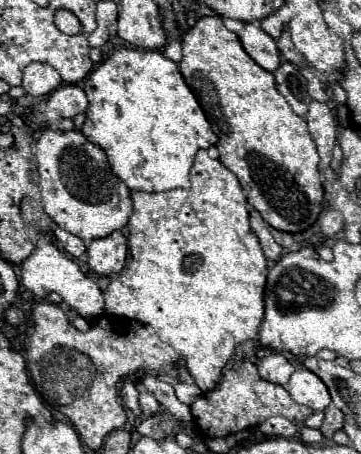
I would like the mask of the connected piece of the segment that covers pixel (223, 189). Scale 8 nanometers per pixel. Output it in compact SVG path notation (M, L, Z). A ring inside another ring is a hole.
M198 150L196 158L194 158L194 166L192 166L192 174L190 174L190 188L186 190L166 190L166 192L132 192L132 200L134 200L134 212L130 216L128 222L128 240L130 240L130 262L126 264L124 272L118 274L110 286L104 292L104 300L106 300L106 312L108 314L116 314L116 316L124 316L142 324L150 324L158 338L162 342L166 342L170 348L174 348L178 354L184 356L186 360L186 370L188 374L194 378L196 386L202 392L214 390L220 384L220 378L224 374L224 368L230 360L230 356L234 354L236 346L246 342L246 340L254 340L260 320L262 320L262 290L264 290L264 278L266 278L266 258L256 242L256 238L250 234L248 228L248 212L246 212L246 196L244 190L238 182L238 178L220 162L220 160L212 160L206 150Z

